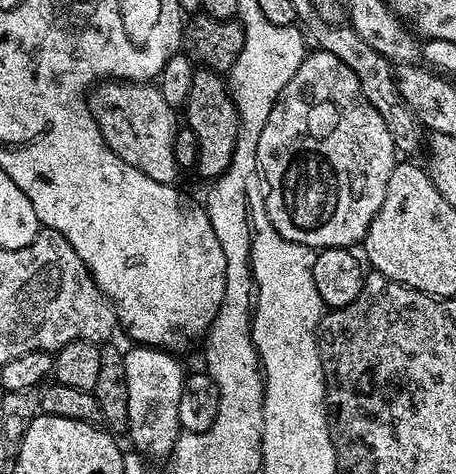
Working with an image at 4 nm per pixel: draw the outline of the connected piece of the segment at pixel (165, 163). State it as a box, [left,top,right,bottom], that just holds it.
[88,79,179,185]

